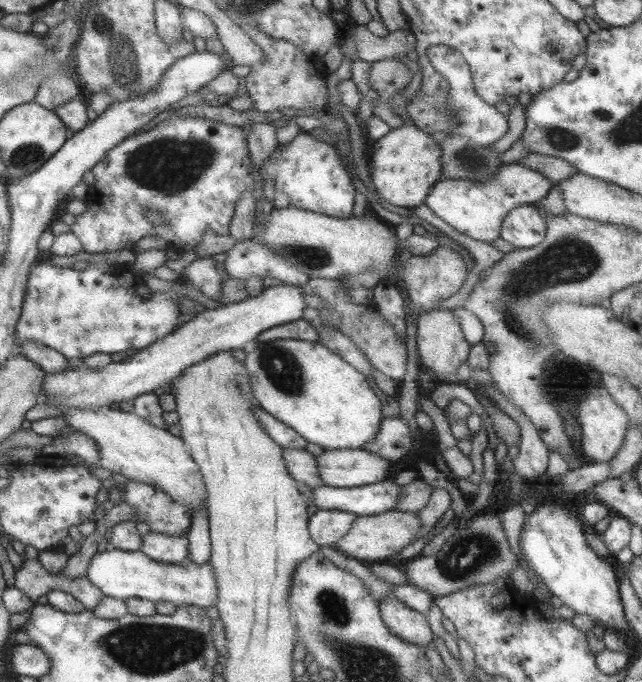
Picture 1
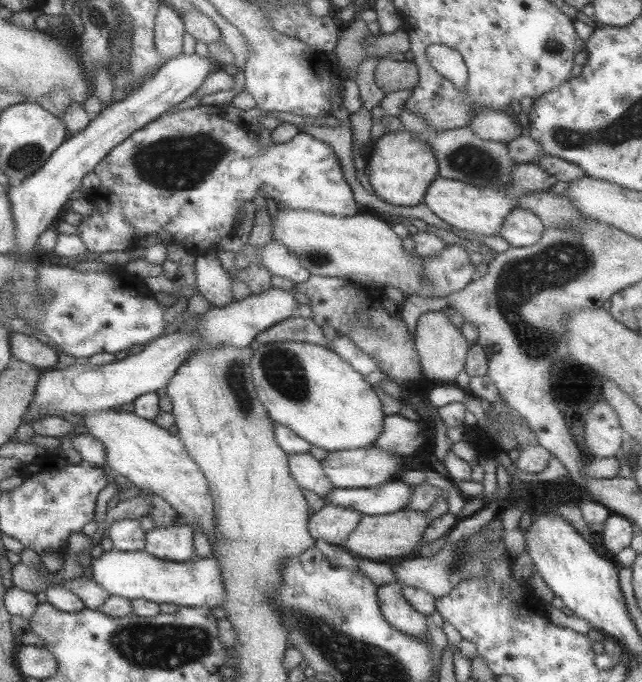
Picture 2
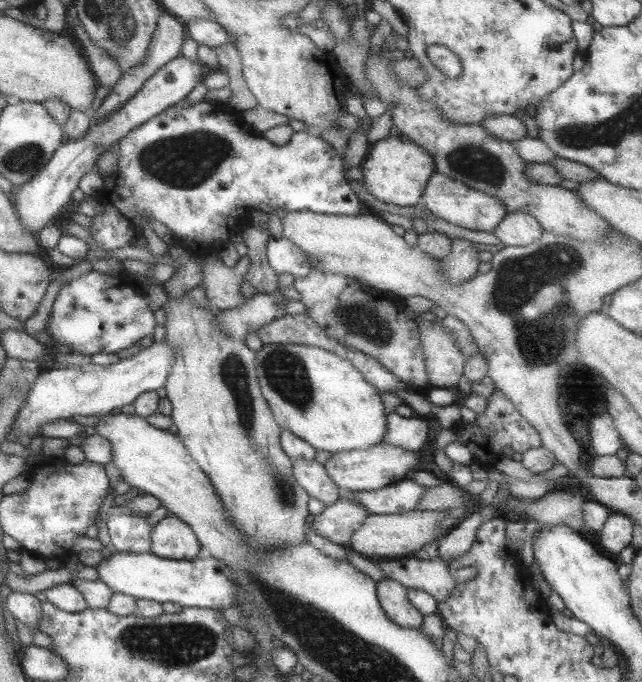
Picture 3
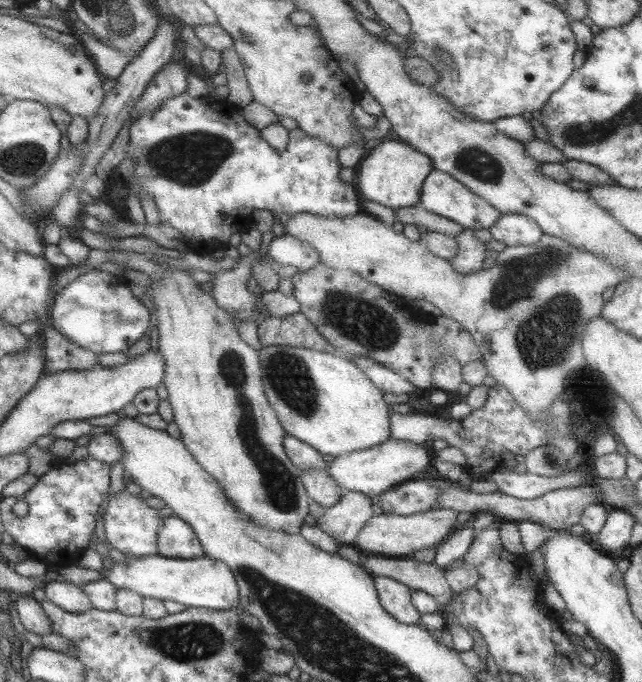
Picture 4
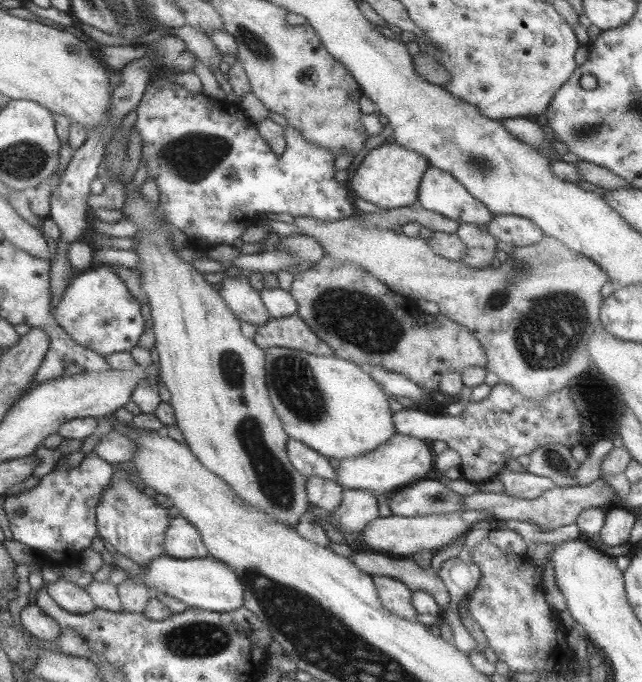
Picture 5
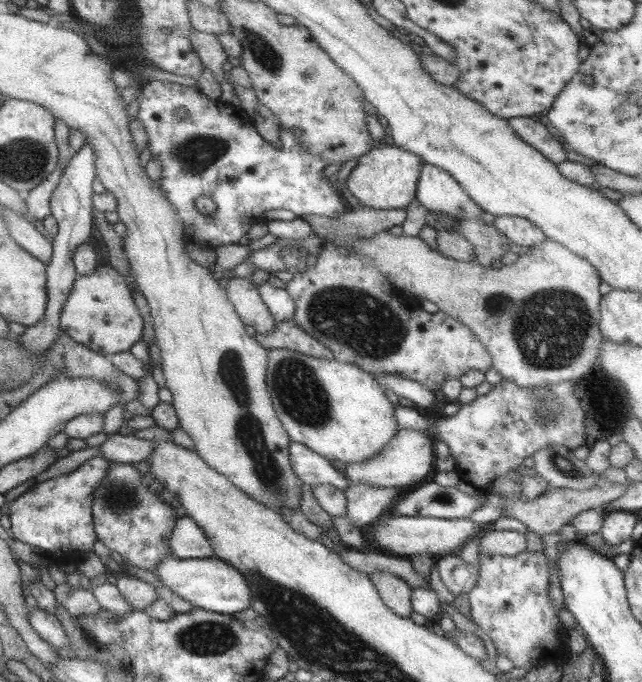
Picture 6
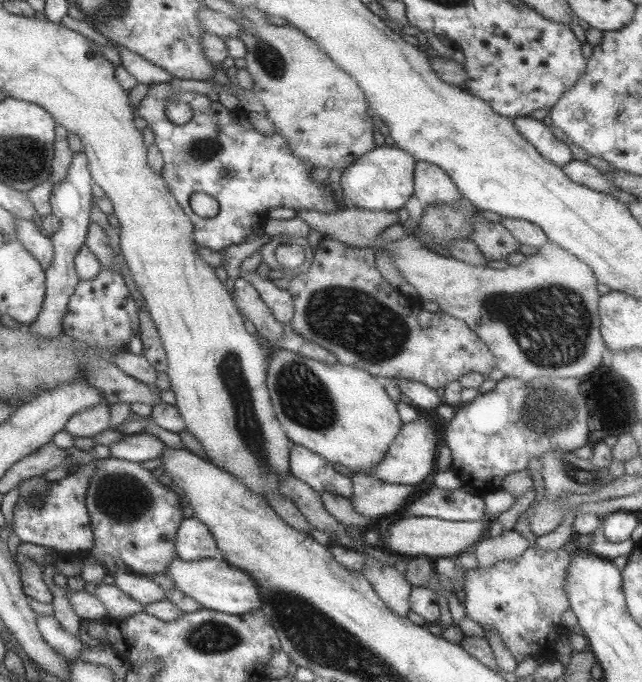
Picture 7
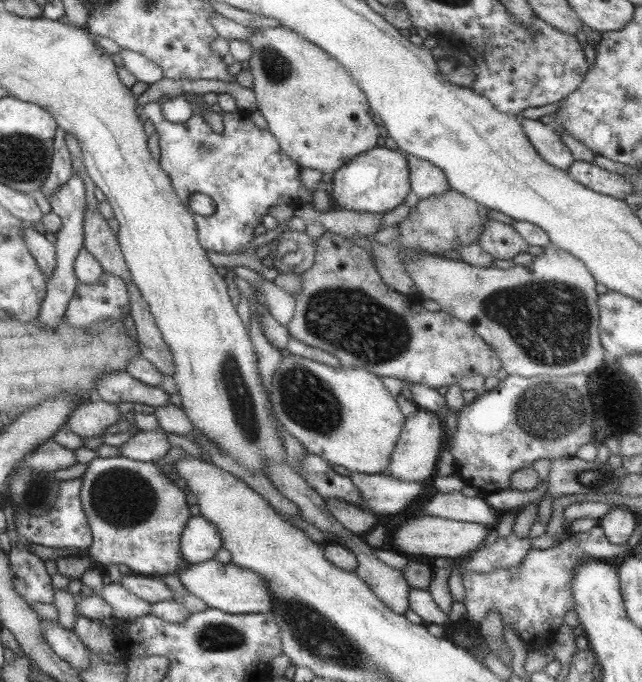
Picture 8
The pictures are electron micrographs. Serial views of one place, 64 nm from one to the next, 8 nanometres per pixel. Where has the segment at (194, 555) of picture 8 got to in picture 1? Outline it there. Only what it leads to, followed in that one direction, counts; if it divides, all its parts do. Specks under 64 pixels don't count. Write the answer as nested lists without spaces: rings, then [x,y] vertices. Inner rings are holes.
[[[149,532],[141,538],[139,552],[156,562],[182,565],[187,560],[187,538]]]

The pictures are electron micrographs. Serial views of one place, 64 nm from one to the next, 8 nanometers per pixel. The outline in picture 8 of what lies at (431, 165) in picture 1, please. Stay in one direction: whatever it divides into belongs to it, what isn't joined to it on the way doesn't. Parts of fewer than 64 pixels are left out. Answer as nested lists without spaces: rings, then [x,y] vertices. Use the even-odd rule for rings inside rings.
[[[375,146],[344,162],[333,174],[331,199],[333,207],[371,214],[393,210],[411,190],[406,155],[402,151]]]

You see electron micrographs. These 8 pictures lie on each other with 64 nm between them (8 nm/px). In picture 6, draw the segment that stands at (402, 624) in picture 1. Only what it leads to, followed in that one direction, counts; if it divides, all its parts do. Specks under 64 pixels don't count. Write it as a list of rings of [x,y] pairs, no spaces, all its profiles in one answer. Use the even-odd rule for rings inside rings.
[[[371,572],[368,578],[376,589],[383,605],[393,614],[407,618],[412,612],[410,597],[412,590],[403,580],[391,572]]]

